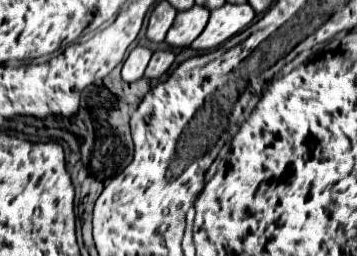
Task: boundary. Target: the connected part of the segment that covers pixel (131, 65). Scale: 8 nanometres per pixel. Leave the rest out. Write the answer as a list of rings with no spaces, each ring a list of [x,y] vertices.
[[[141,46],[133,48],[131,54],[127,56],[127,60],[123,62],[121,78],[125,78],[125,82],[137,82],[143,76],[143,72],[149,64],[149,58],[151,58],[149,48],[141,48]]]

